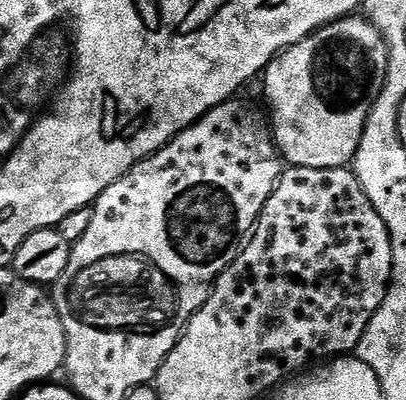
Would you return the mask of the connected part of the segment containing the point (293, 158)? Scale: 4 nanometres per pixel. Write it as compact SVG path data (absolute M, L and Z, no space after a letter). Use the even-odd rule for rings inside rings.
M347 16L336 20L332 24L322 26L315 34L309 34L304 40L292 44L287 50L283 50L282 53L275 56L264 71L264 79L266 81L264 102L270 105L268 118L272 123L272 133L274 135L274 142L278 145L279 155L281 155L290 166L303 166L304 168L336 168L337 166L346 166L347 164L353 163L354 153L362 139L362 133L366 127L368 116L372 112L376 100L386 88L389 70L390 49L386 44L386 39L383 38L378 29L371 24L369 18L365 16Z

